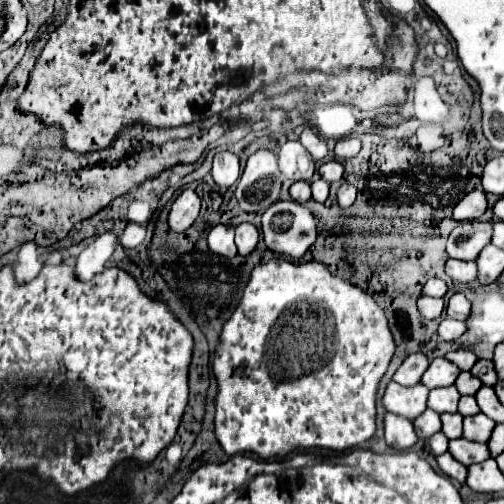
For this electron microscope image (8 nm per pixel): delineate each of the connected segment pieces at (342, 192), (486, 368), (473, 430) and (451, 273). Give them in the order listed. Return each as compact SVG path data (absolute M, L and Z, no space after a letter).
M343 184L339 190L337 190L337 202L341 208L349 208L353 202L355 202L355 194L357 194L357 188L351 186L351 184Z
M477 360L477 364L469 372L473 376L477 376L483 384L489 384L489 386L497 384L497 374L495 374L495 368L493 368L491 360Z
M475 414L463 418L463 438L475 440L475 442L487 442L489 432L493 432L495 422L487 418L485 414Z
M449 258L445 262L445 274L453 280L453 282L461 282L461 284L469 284L475 280L477 276L477 266L475 262L465 262L465 260L453 260Z

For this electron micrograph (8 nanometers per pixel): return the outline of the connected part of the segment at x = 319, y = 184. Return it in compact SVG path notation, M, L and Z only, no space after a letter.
M321 178L315 180L315 182L311 182L311 192L313 192L313 200L325 202L327 196L329 196L329 182L325 182Z

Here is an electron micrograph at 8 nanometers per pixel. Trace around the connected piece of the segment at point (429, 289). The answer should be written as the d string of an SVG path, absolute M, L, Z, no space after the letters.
M431 278L423 286L423 294L427 294L427 296L441 298L441 296L445 296L445 292L447 292L447 284L443 280L439 280L439 278Z

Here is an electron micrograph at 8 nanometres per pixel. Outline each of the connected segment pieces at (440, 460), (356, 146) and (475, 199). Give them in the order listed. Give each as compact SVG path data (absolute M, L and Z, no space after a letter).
M449 452L437 456L437 464L441 468L441 472L445 472L449 478L455 478L459 482L465 482L465 476L467 476L467 468L463 464L459 464Z
M355 136L337 140L337 144L335 144L335 156L337 158L353 158L353 156L357 156L359 150L361 150L361 142Z
M483 190L469 192L455 208L453 208L453 220L457 222L473 222L481 218L481 214L487 210L487 198Z

